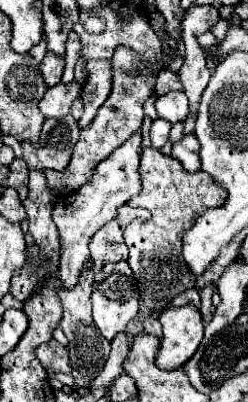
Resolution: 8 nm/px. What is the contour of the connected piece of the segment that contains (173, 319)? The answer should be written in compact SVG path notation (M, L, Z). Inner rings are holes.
M188 303L184 307L176 307L176 309L166 309L160 315L160 323L162 323L162 341L160 341L160 351L156 355L156 363L162 369L180 369L186 359L190 359L190 355L194 355L194 351L198 349L202 337L204 337L204 321L200 315L200 309L194 303Z

